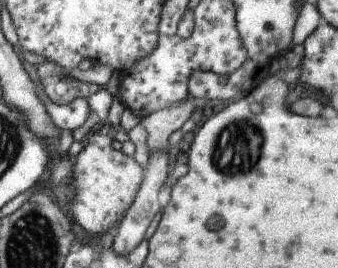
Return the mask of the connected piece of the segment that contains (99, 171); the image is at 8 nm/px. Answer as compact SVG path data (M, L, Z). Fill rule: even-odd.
M97 134L88 136L84 149L74 158L72 165L72 185L74 185L74 201L70 207L70 217L78 223L84 231L88 231L91 235L108 234L109 237L116 231L118 223L122 221L122 217L126 215L126 209L130 207L136 191L140 189L143 182L144 169L132 157L128 157L120 150L116 151L110 147L110 138Z

